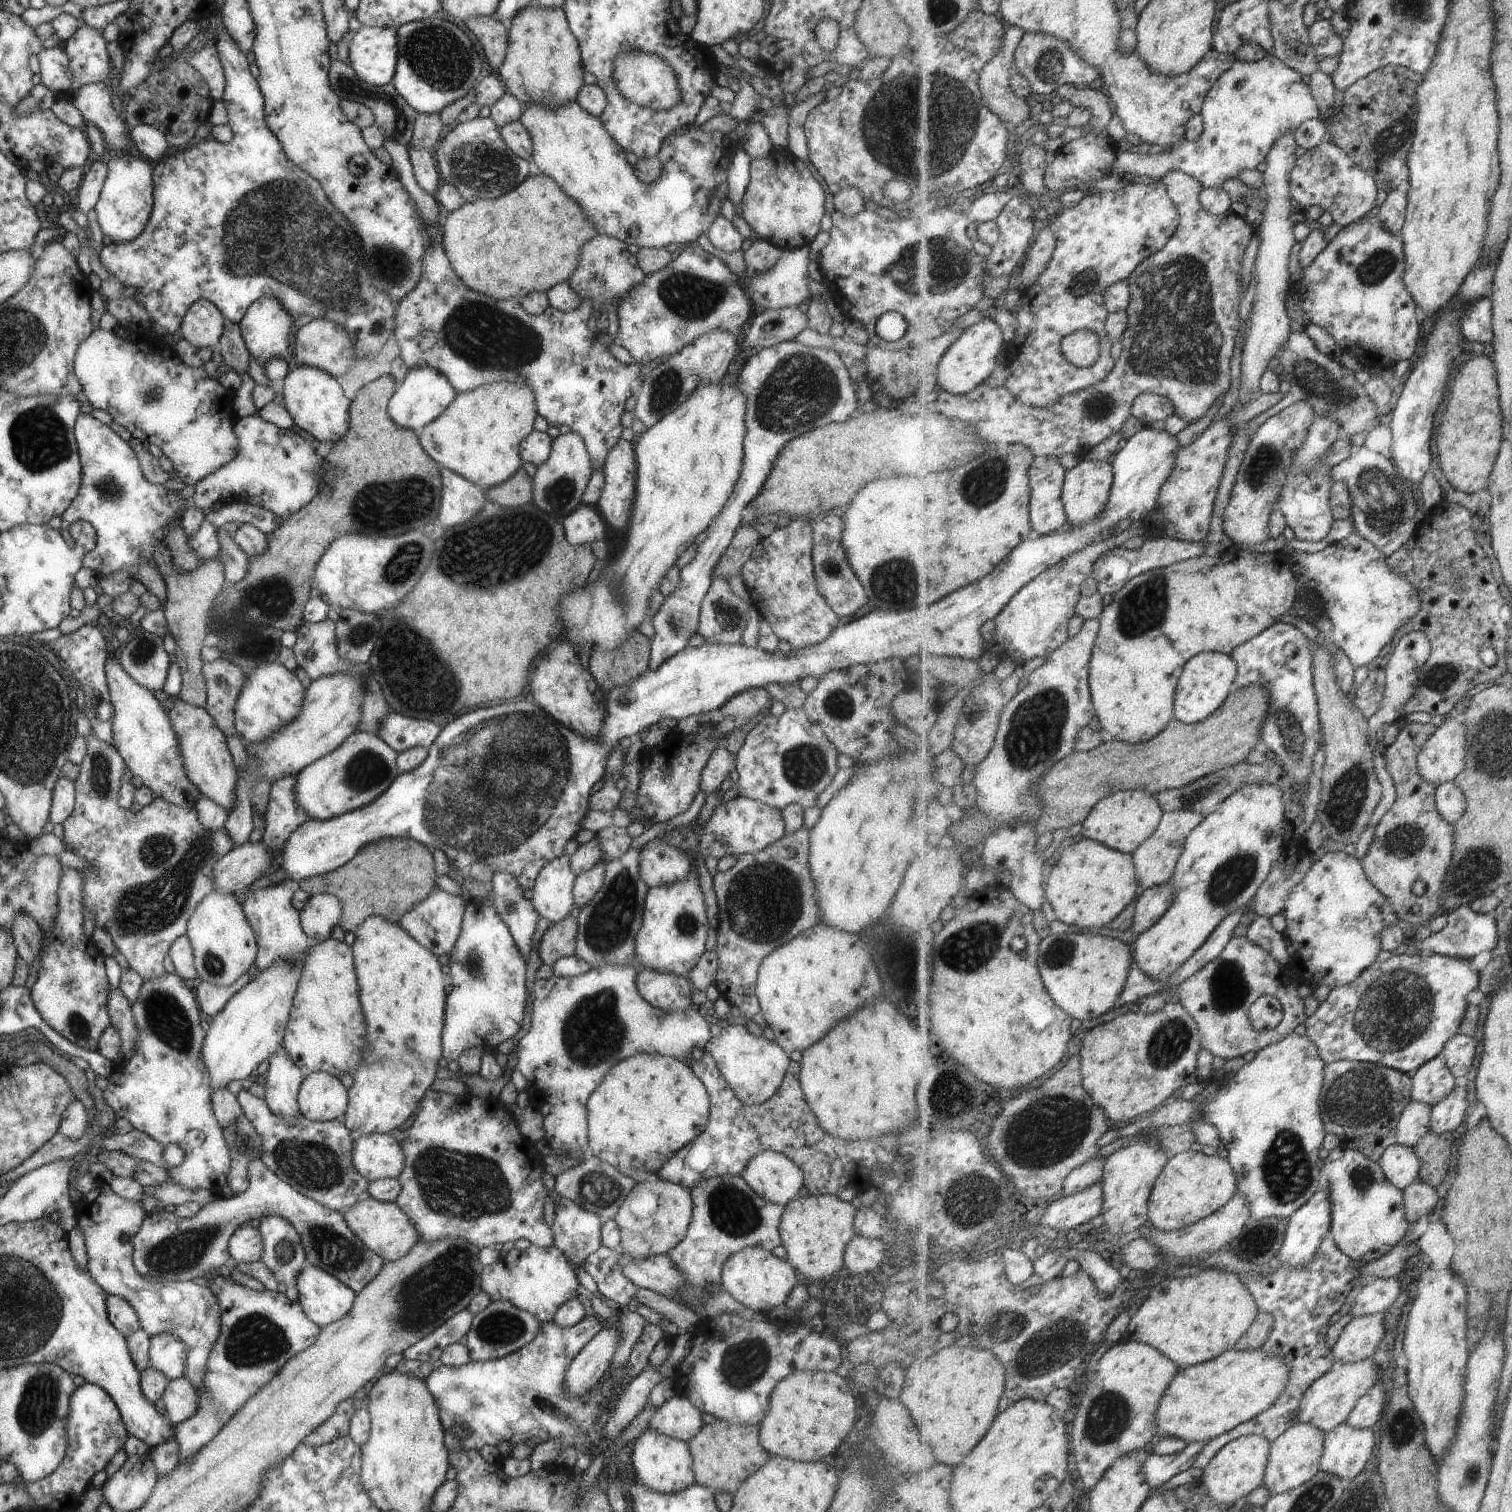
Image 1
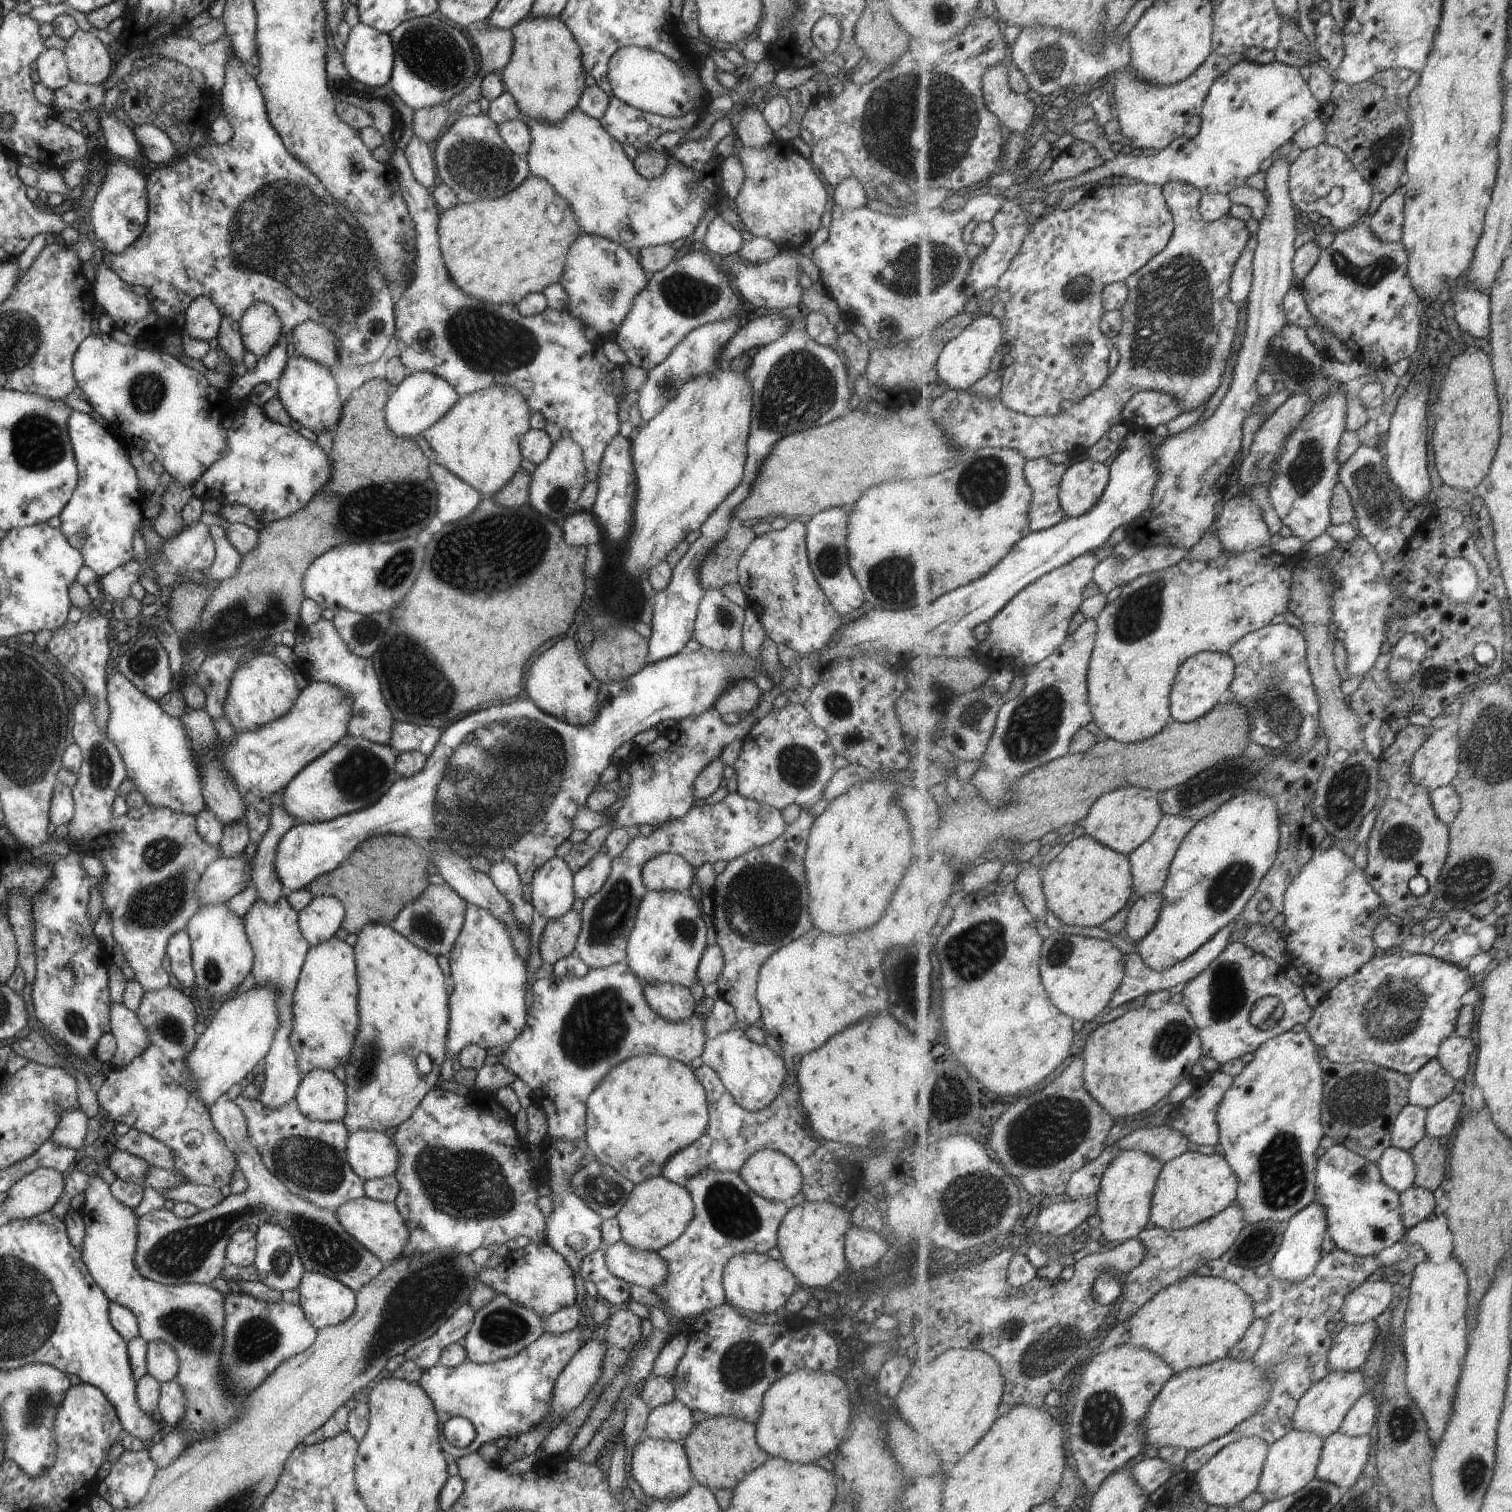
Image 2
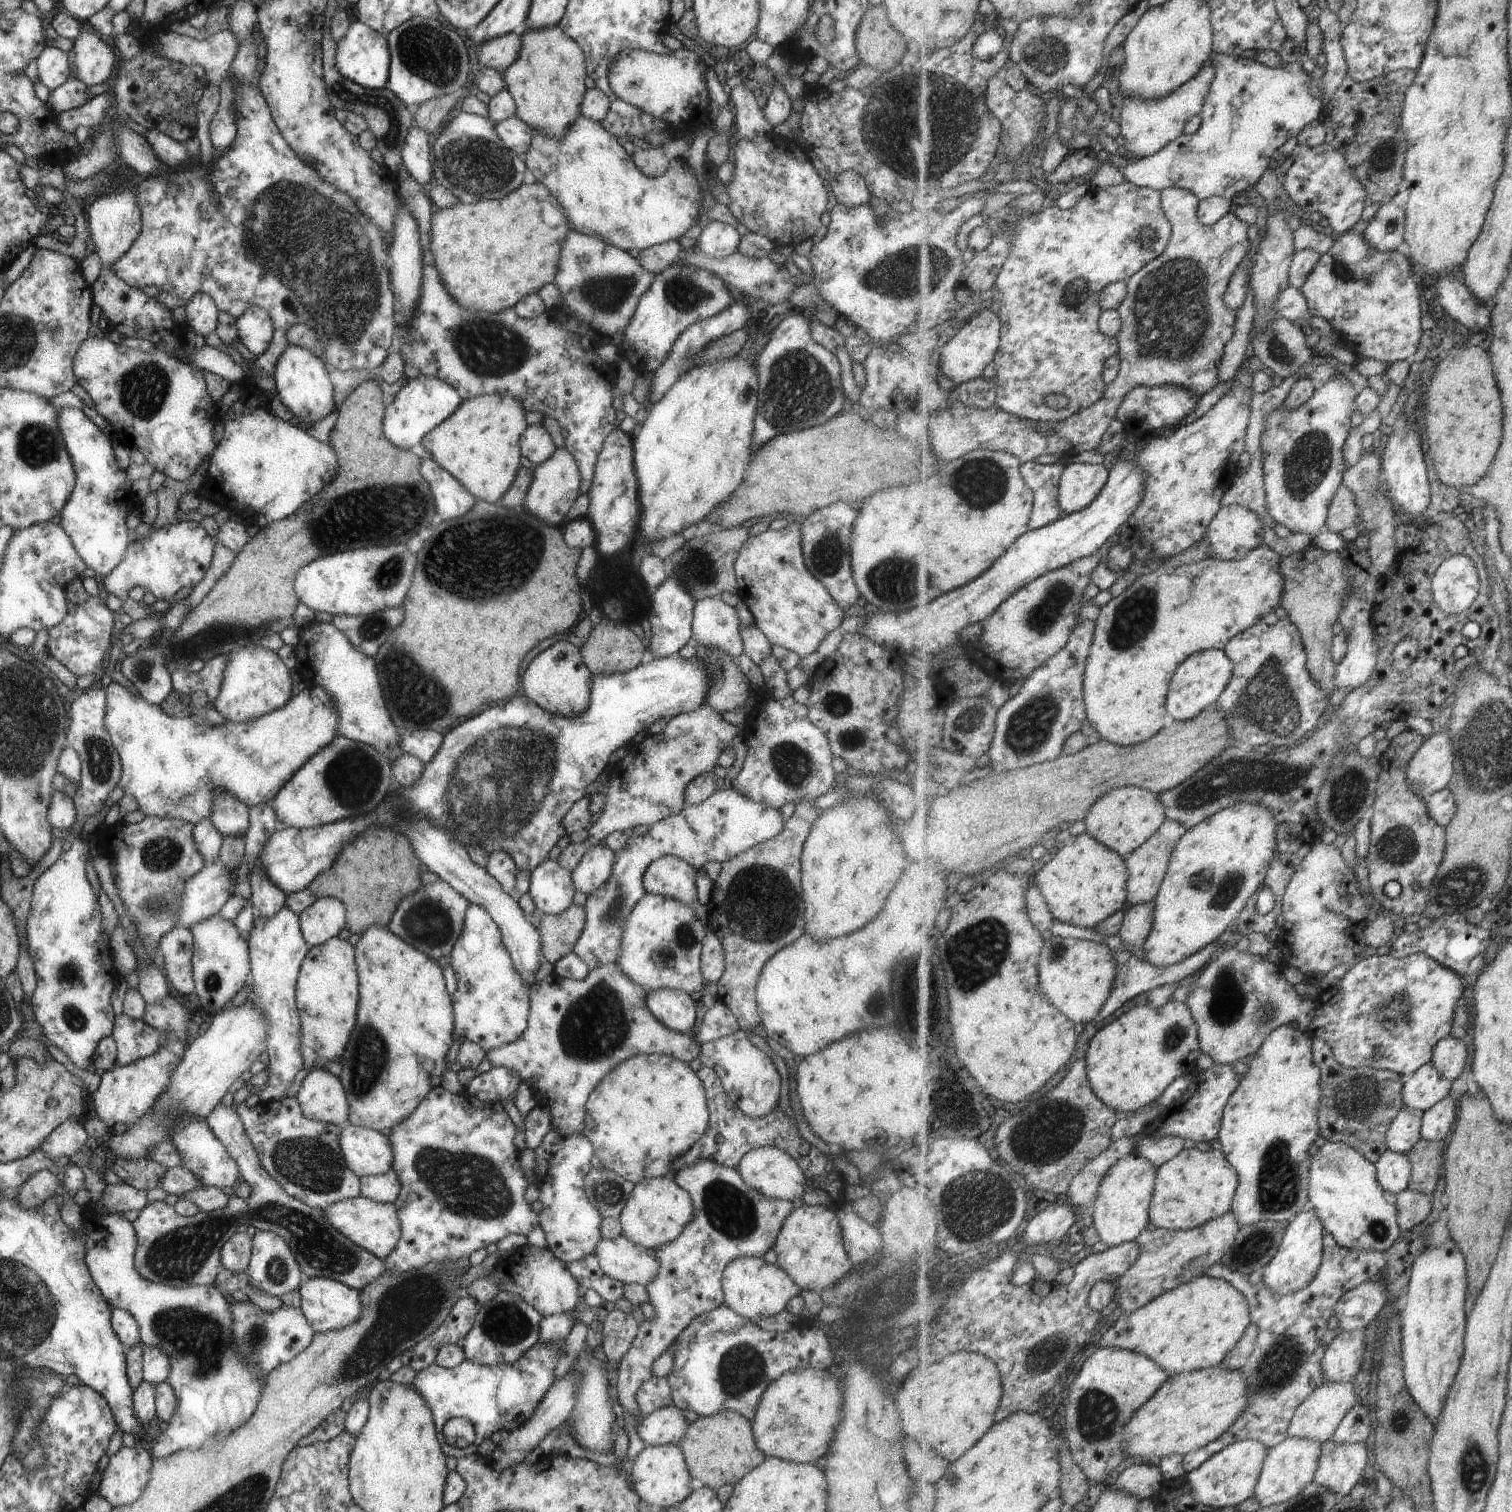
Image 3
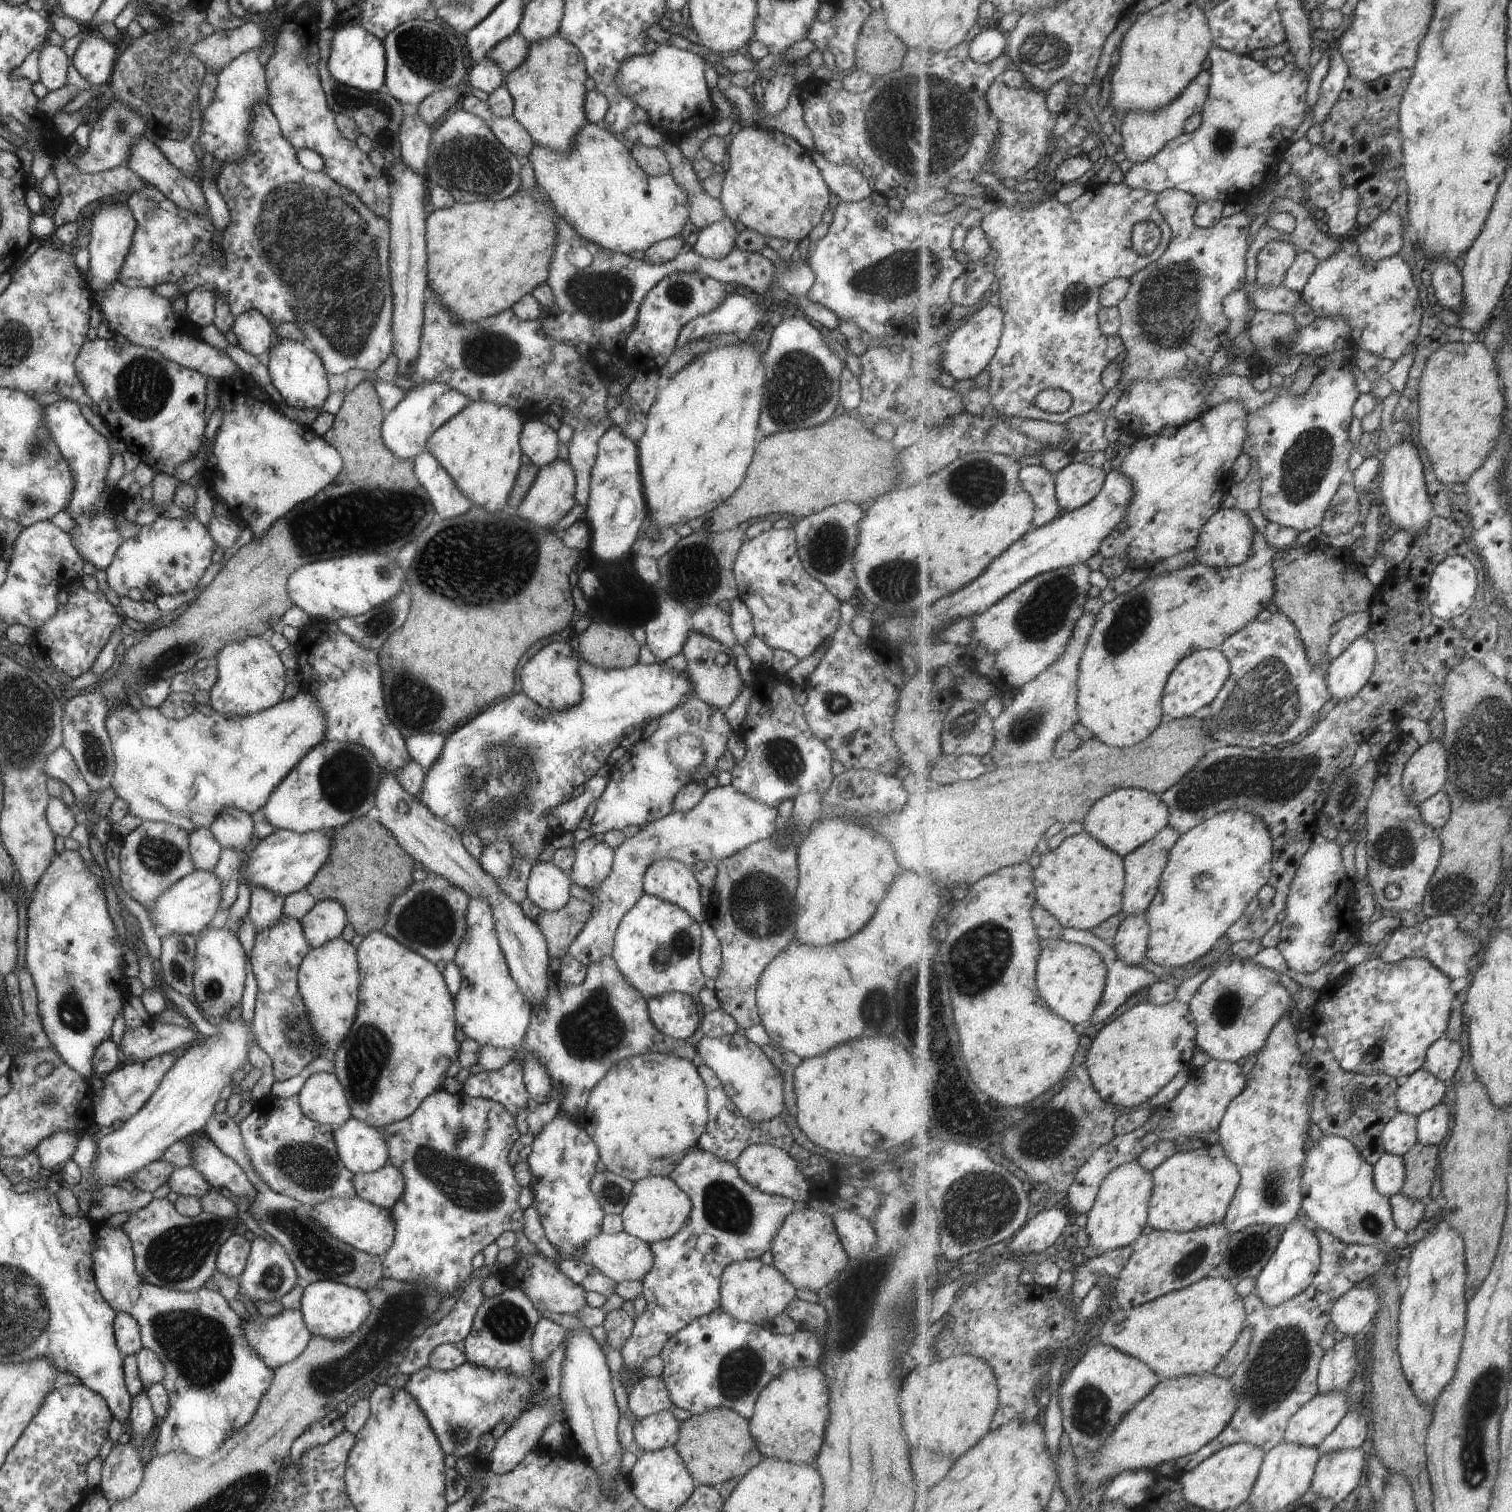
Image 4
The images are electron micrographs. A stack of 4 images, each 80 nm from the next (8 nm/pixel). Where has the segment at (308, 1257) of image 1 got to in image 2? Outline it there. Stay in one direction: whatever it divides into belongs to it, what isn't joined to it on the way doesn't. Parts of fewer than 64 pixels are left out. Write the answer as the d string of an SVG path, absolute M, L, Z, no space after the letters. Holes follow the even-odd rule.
M223 1093L207 1109L212 1125L234 1154L236 1164L248 1176L249 1183L244 1192L223 1197L211 1208L198 1210L186 1219L177 1218L172 1211L163 1207L138 1216L133 1262L143 1278L164 1285L207 1285L219 1276L225 1265L225 1247L229 1237L249 1224L258 1227L267 1221L280 1224L281 1228L289 1231L305 1271L321 1273L338 1280L352 1291L357 1292L382 1269L383 1263L345 1232L333 1211L319 1208L291 1194L263 1166L257 1149L247 1138L244 1116L235 1101Z

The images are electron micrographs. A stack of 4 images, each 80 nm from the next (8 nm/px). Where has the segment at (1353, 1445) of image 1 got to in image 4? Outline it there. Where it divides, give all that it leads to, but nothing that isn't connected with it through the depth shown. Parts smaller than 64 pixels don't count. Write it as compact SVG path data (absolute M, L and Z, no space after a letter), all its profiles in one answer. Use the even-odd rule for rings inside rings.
M1364 1448L1338 1450L1320 1458L1312 1488L1334 1504L1343 1502L1357 1488L1365 1468Z

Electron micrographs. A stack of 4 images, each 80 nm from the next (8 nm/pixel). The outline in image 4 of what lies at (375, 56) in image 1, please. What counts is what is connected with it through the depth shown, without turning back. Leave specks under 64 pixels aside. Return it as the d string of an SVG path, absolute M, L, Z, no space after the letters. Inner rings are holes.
M360 24L342 25L332 28L330 53L327 61L329 74L347 86L363 92L377 92L384 84L385 51L382 41L367 32Z

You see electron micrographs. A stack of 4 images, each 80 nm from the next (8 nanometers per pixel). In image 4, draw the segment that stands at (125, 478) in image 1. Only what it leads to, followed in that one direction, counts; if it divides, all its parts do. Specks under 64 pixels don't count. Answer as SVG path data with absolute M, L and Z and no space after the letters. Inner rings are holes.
M64 400L44 407L42 413L44 425L73 477L72 495L64 508L75 522L68 535L78 555L84 561L91 562L97 571L104 571L114 552L124 541L113 523L114 512L117 513L120 507L113 499L113 490L108 491L105 488L105 472L109 468L111 458L108 441L81 415L79 407L80 405L73 401Z

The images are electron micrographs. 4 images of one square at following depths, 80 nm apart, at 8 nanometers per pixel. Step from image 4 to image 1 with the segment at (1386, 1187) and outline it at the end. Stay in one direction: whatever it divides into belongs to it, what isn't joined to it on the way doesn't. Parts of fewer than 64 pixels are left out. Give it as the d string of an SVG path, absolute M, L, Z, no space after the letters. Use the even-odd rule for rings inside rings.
M1401 1143L1389 1147L1379 1163L1389 1182L1402 1191L1418 1180L1422 1165L1414 1147Z

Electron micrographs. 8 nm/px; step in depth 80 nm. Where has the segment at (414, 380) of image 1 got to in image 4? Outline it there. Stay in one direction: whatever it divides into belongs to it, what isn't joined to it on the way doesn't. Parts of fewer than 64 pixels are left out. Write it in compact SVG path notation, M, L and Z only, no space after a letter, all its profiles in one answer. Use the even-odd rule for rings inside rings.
M426 382L415 385L405 391L404 396L391 410L384 411L385 415L380 426L382 441L400 459L413 458L419 452L425 451L425 441L430 434L469 403L470 400L466 396L446 384Z

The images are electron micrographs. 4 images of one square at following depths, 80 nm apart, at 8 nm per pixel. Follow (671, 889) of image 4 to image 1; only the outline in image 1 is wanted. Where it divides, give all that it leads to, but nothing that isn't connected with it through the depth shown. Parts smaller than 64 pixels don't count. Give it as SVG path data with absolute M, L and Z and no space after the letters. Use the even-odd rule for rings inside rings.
M658 837L639 849L638 860L639 876L648 887L681 881L694 865L685 852Z

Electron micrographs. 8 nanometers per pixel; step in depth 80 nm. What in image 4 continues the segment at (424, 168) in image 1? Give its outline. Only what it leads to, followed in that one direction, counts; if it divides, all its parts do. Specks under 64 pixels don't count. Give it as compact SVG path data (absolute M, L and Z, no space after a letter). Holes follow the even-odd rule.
M416 113L414 116L403 116L399 130L400 160L424 178L423 172L431 138L429 125Z

